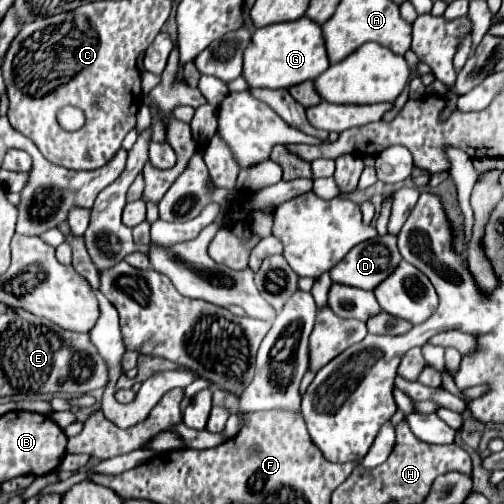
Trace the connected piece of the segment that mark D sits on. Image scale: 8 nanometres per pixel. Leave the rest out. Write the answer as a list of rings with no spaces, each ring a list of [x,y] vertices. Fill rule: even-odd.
[[[383,235],[383,239],[363,241],[355,245],[345,255],[345,259],[329,271],[329,275],[335,283],[369,291],[387,279],[399,261],[401,255],[397,249],[397,237]]]

